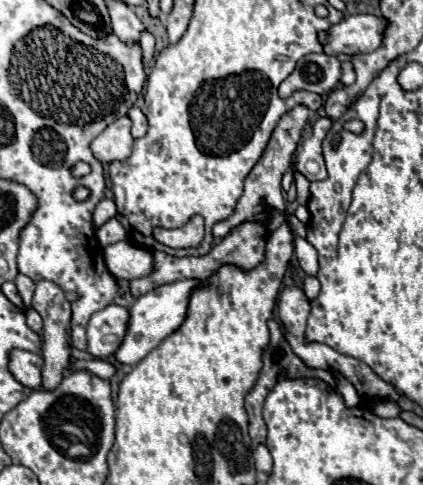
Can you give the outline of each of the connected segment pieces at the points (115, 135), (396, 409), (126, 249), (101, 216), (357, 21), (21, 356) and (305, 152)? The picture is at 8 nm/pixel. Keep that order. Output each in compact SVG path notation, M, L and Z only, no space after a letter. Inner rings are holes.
M124 116L112 122L102 134L98 134L90 144L94 158L100 160L102 164L126 160L132 152L132 142L134 142L134 138L130 136L130 124L132 122L128 120L128 116Z
M378 402L374 408L372 408L372 412L374 412L374 416L378 416L378 418L396 418L396 416L400 416L400 406L396 404L396 402Z
M116 242L104 248L108 272L116 280L134 280L152 272L152 252L128 242Z
M108 198L100 200L100 204L94 210L94 218L92 218L94 228L100 228L102 224L106 224L114 216L116 216L116 204L112 200L108 200Z
M372 14L346 16L342 22L330 26L326 32L318 32L318 42L328 56L372 52L382 42L386 20Z
M12 350L8 354L8 370L26 388L40 388L42 384L42 356L28 350Z
M328 118L316 120L310 136L306 136L298 148L296 168L292 172L300 172L308 180L324 180L328 176L324 158L322 158L322 140L330 130L330 126L332 126L332 120Z

